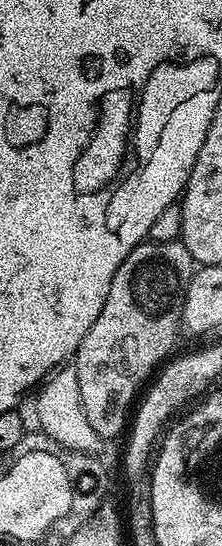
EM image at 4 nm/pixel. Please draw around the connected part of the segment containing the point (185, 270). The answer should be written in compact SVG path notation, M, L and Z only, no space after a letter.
M149 240L139 243L131 250L131 254L127 254L127 258L123 258L119 270L115 270L107 302L103 302L99 318L91 322L91 330L83 334L83 342L79 342L77 354L71 361L71 367L76 370L79 378L79 394L83 398L83 410L95 434L109 438L126 431L131 409L143 385L158 371L159 365L170 355L168 352L172 350L173 343L177 340L177 332L179 333L181 328L181 307L185 301L185 287L188 286L194 271L195 261L191 258L187 246L180 240L171 242Z

